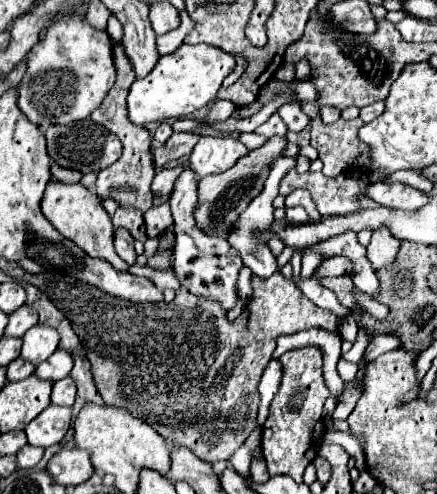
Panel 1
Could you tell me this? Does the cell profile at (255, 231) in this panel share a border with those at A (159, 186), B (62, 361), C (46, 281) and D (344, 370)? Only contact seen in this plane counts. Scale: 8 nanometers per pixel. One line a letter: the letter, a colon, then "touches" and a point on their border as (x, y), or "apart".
A: apart
B: apart
C: touches (265, 278)
D: apart

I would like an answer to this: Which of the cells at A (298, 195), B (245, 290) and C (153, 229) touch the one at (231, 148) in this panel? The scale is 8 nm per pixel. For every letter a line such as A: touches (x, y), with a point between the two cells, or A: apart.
A: apart
B: apart
C: apart

